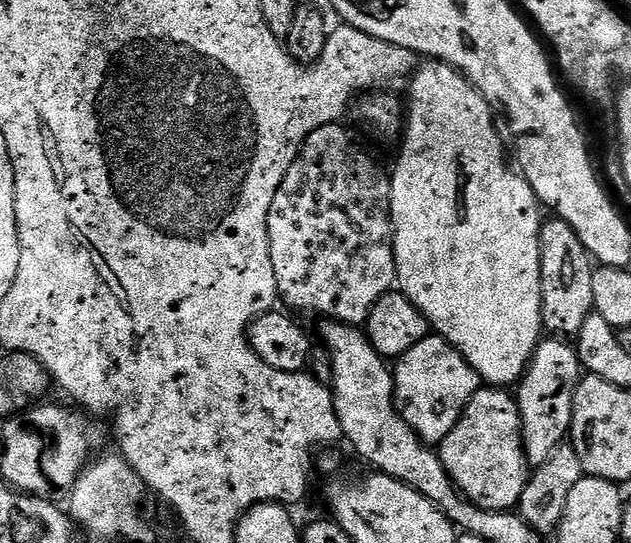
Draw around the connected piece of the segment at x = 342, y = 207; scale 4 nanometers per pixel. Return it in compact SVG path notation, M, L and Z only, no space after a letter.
M330 123L321 129L314 131L303 143L299 155L289 165L289 173L285 173L285 181L277 189L277 197L273 197L273 205L269 205L269 221L267 222L269 233L269 249L273 261L273 273L279 290L278 298L283 299L292 307L290 310L308 311L311 315L323 315L324 320L336 323L347 323L350 327L362 328L367 322L369 313L385 293L396 286L395 273L395 232L391 229L391 177L385 170L379 168L379 163L343 128L339 123Z

